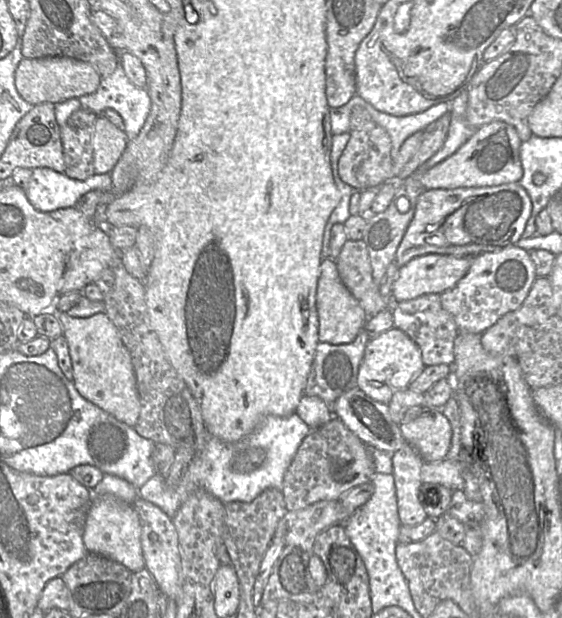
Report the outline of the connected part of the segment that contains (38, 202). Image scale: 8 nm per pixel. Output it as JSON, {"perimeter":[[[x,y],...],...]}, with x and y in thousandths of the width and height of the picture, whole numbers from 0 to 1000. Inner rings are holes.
{"perimeter":[[[60,272],[44,314],[57,333],[73,343],[93,343],[110,337],[133,335],[137,325],[164,307],[201,307],[196,282],[167,282],[153,291],[135,291],[121,286],[116,280],[105,280],[89,272]]]}

